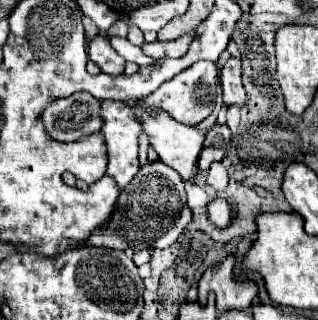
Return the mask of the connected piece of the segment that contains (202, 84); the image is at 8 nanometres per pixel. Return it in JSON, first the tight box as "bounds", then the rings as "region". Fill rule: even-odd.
{"bounds":[147,60,219,126],"region":[[[207,60],[195,62],[187,70],[179,72],[177,76],[173,76],[169,82],[163,82],[153,94],[149,94],[147,96],[147,104],[169,112],[181,124],[195,126],[203,118],[207,118],[211,114],[211,110],[215,108],[215,100],[217,100],[217,76],[219,76],[217,74],[217,64],[207,62]]]}

